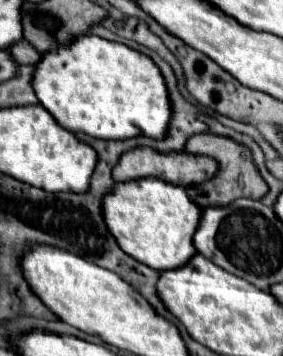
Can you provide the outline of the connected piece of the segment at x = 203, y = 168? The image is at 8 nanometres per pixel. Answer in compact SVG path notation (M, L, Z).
M137 147L127 151L117 167L113 169L115 181L133 181L133 179L143 179L143 177L157 177L173 185L183 185L183 187L193 187L203 181L209 181L217 175L219 163L213 157L205 155L193 155L193 153L157 153L149 147Z

